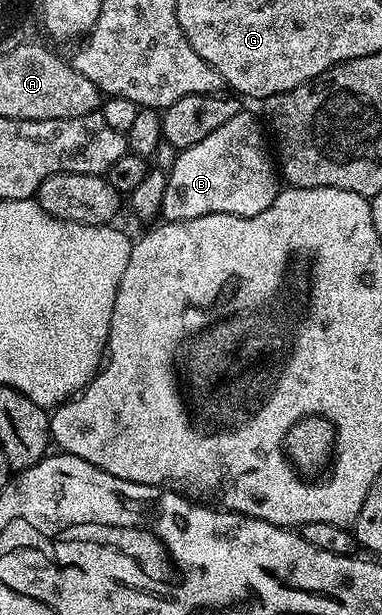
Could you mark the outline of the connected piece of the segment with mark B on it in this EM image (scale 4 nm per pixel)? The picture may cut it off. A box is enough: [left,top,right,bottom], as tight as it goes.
[163,110,281,221]

